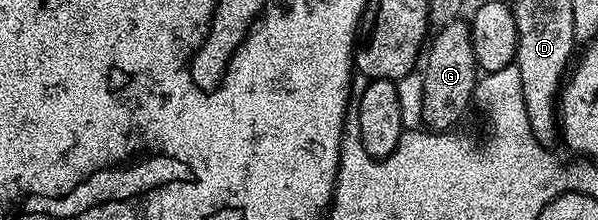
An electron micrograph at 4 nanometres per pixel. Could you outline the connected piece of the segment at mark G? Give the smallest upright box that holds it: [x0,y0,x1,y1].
[423,19,479,131]

